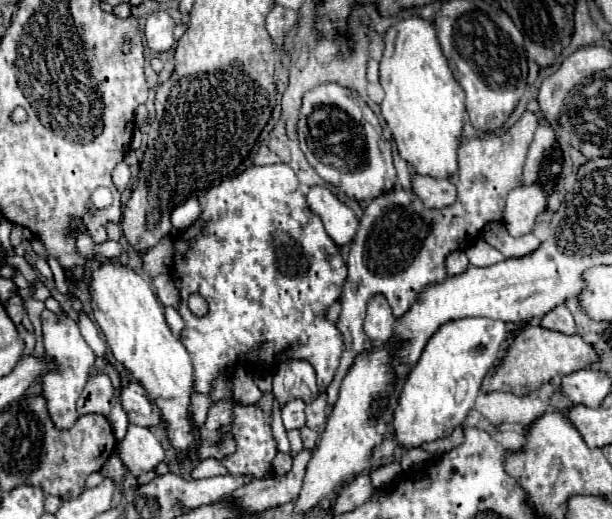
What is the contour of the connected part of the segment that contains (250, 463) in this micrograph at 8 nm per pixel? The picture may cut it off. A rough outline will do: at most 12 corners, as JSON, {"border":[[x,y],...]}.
{"border":[[234,402],[230,476],[274,474],[272,414]]}

